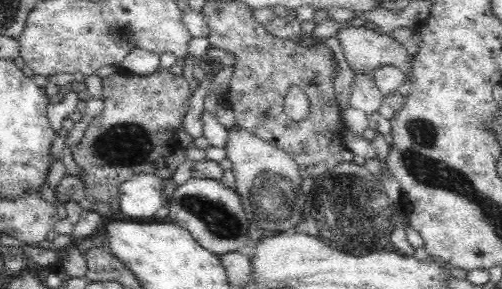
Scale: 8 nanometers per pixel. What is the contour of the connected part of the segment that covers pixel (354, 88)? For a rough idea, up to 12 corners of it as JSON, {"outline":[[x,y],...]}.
{"outline":[[354,74],[349,105],[367,115],[378,112],[384,98],[375,76]]}

